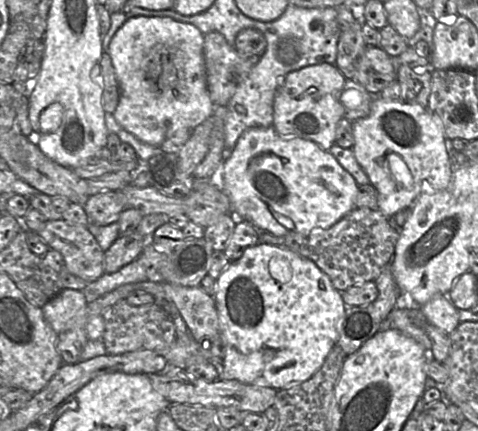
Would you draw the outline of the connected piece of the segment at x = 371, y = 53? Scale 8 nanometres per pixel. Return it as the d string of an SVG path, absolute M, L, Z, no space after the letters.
M367 46L356 67L356 81L371 95L379 93L391 82L397 80L392 57L381 47Z

